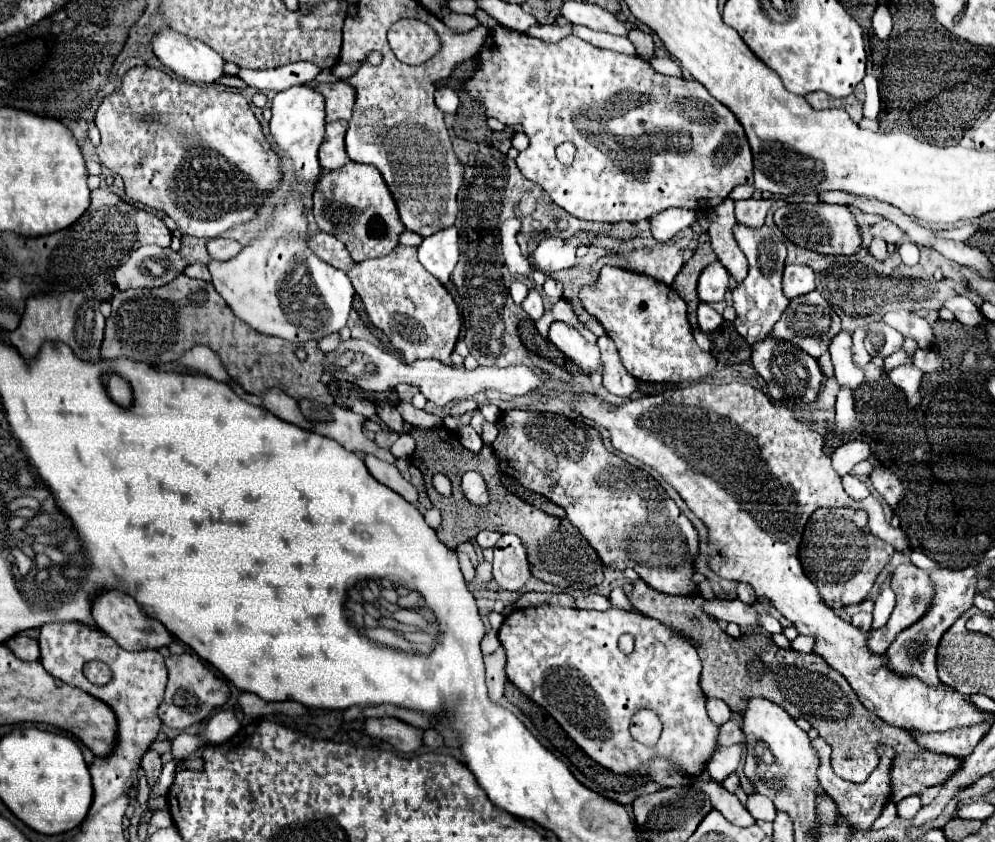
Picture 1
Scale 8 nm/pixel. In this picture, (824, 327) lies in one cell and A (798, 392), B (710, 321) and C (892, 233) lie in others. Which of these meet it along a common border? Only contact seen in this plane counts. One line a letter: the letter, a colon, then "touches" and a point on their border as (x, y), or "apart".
A: touches (794, 346)
B: apart
C: apart

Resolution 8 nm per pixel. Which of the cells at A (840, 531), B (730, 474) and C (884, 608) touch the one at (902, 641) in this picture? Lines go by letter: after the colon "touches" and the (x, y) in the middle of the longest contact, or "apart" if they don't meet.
A: apart
B: touches (908, 676)
C: apart

